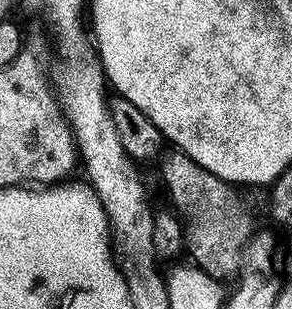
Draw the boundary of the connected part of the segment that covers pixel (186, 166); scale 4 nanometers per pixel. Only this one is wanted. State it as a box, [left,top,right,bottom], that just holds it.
[158,149,255,281]

